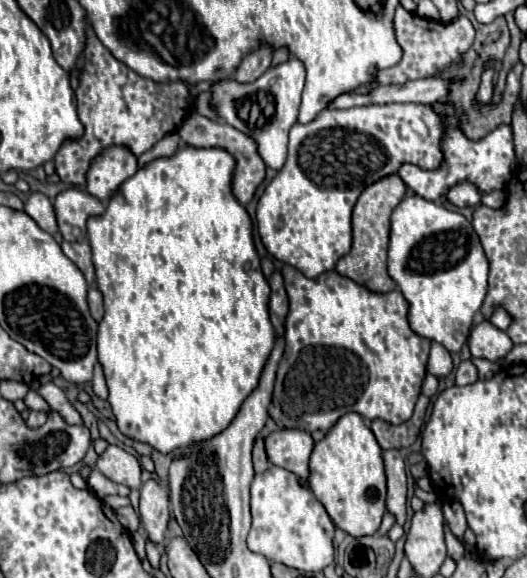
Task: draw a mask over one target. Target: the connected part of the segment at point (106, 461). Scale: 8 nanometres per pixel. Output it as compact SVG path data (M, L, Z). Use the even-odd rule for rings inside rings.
M107 446L97 460L97 468L105 478L117 484L125 484L129 488L141 486L141 468L137 458L119 446Z

